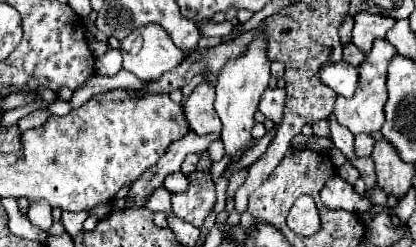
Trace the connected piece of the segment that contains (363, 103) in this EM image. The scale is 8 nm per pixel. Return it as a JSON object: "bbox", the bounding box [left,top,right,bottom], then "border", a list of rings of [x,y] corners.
{"bbox":[334,39,396,135],"border":[[[386,39],[374,41],[372,51],[366,53],[366,59],[364,59],[364,63],[358,69],[360,71],[360,83],[358,83],[356,95],[352,99],[346,99],[346,97],[338,97],[336,99],[334,115],[336,115],[338,123],[348,127],[354,135],[358,135],[358,133],[368,133],[370,135],[374,131],[380,131],[380,127],[384,125],[384,103],[386,103],[386,97],[388,97],[388,91],[386,91],[386,69],[388,69],[388,63],[390,63],[390,59],[394,55],[396,55],[396,49]]]}

